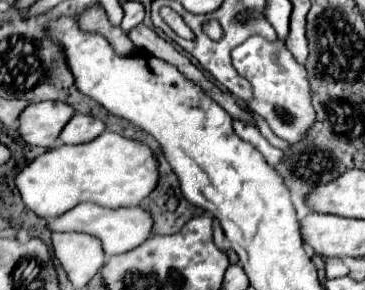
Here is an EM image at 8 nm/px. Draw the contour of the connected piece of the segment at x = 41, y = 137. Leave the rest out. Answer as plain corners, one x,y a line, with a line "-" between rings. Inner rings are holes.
35,102
29,104
19,116
19,134
31,146
53,148
59,132
75,114
63,102

